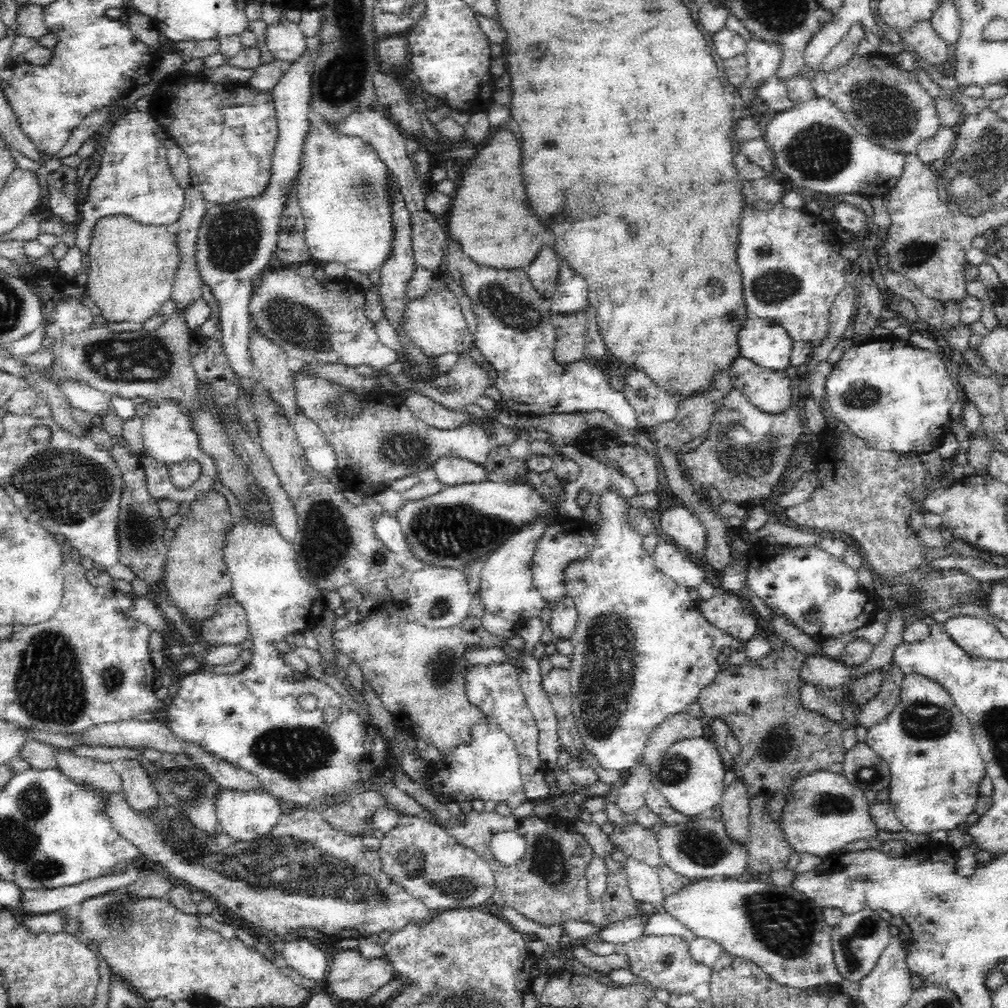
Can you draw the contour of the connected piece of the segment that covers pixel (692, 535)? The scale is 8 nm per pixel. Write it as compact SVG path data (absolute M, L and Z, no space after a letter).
M670 504L662 508L659 524L664 536L671 537L671 542L675 542L693 558L704 556L705 528L691 509Z

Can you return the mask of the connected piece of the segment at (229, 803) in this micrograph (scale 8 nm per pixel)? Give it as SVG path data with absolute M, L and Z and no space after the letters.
M220 789L215 794L219 832L236 841L254 840L272 831L282 814L280 800L264 789Z

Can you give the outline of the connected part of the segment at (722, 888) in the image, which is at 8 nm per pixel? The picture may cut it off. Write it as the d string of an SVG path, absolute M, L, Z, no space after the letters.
M740 877L720 879L697 879L680 888L674 894L668 894L663 900L663 908L680 924L683 924L696 937L717 942L724 951L732 956L752 960L759 964L777 983L789 987L816 987L824 984L840 984L842 975L836 970L833 961L831 927L818 907L804 893L790 886L776 886L765 878L752 880Z

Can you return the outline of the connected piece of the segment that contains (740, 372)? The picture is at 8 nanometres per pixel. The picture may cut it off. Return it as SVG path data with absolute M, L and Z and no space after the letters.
M738 358L727 372L732 386L739 390L756 408L766 413L781 413L792 406L792 378L786 371L777 371L761 367L752 360Z

